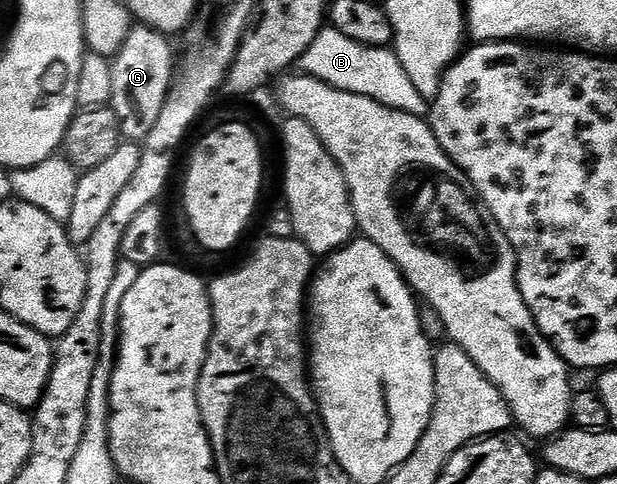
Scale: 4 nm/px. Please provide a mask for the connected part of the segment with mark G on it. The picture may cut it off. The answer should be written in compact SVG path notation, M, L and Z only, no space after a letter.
M145 25L131 26L128 37L118 55L112 59L112 98L109 106L113 107L116 117L120 121L123 136L130 141L144 141L148 133L160 121L160 109L164 109L164 101L170 92L170 85L176 74L176 51L170 48L171 40L162 32Z

